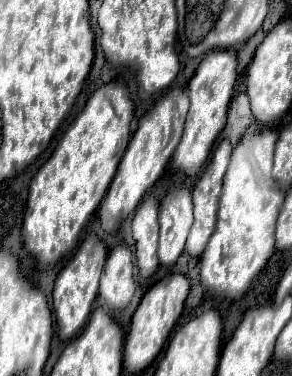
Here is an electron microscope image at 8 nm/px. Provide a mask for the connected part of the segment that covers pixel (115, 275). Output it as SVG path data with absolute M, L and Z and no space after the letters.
M116 245L104 265L104 273L100 279L100 299L110 309L124 309L136 289L132 277L132 251L128 245Z

